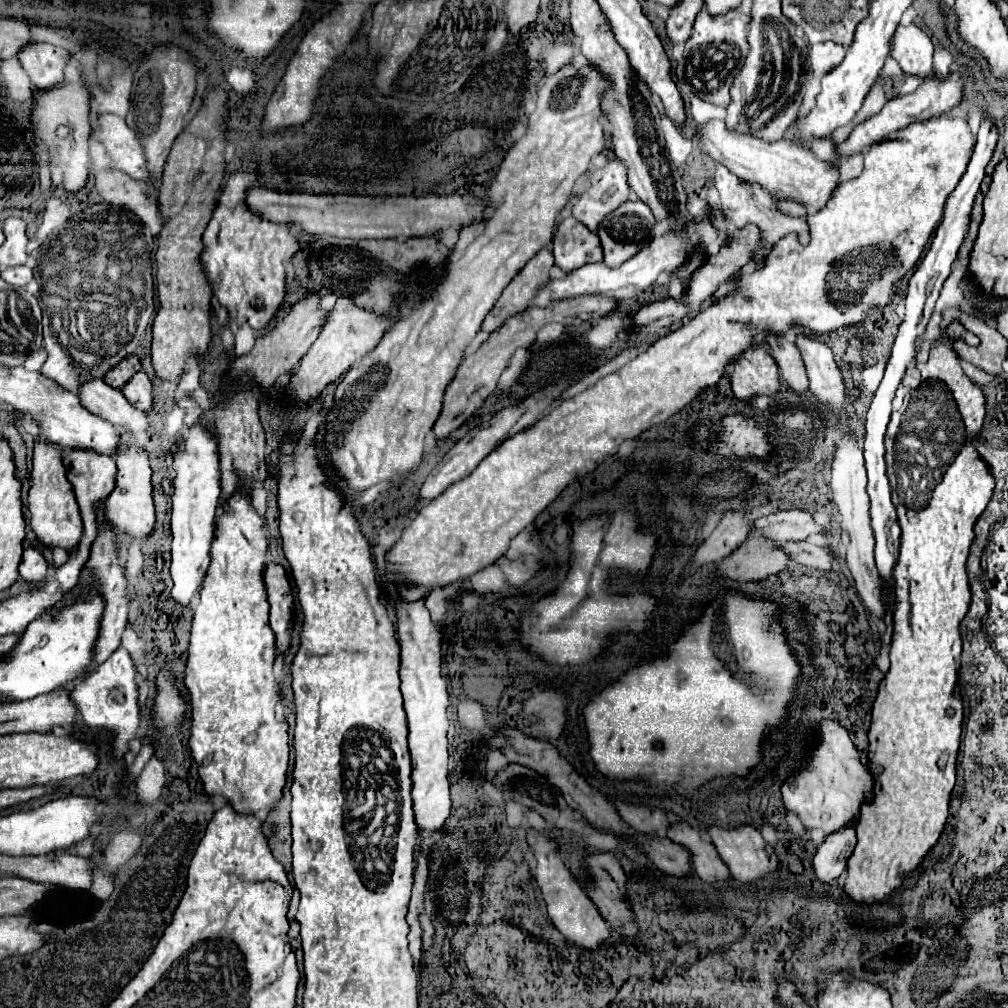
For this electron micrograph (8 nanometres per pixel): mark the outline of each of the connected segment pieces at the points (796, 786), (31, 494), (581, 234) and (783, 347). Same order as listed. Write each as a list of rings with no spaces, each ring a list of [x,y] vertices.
[[[834,721],[822,723],[820,747],[814,751],[808,767],[782,785],[782,799],[786,809],[796,813],[806,829],[822,829],[824,835],[856,823],[860,807],[874,799],[874,781],[844,727]]]
[[[36,437],[34,447],[34,467],[30,475],[30,491],[28,491],[28,511],[30,511],[30,525],[42,543],[48,549],[64,549],[72,551],[82,537],[82,517],[78,511],[78,503],[74,499],[74,489],[66,479],[66,469],[62,465],[62,453],[50,449],[44,439]]]
[[[568,217],[564,219],[558,227],[556,227],[556,233],[554,233],[554,263],[564,269],[564,271],[574,271],[578,267],[584,267],[588,263],[598,263],[602,261],[602,245],[598,243],[598,235],[594,235],[592,231],[588,231],[586,225],[578,223],[574,217]]]
[[[784,335],[768,337],[768,343],[774,351],[774,359],[780,367],[782,379],[788,383],[788,387],[794,393],[804,397],[804,393],[808,393],[808,375],[806,375],[798,347],[792,343],[790,337],[784,337]]]

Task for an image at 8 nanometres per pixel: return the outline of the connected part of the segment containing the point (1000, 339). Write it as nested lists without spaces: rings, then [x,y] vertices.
[[[946,309],[942,317],[944,319],[940,323],[940,329],[944,329],[950,321],[958,319],[968,331],[972,331],[974,335],[980,337],[978,347],[968,347],[962,341],[954,343],[954,349],[958,351],[958,355],[964,361],[980,367],[982,371],[986,371],[990,375],[1000,375],[1002,373],[1002,363],[1006,361],[1006,337],[998,329],[986,325],[976,315],[964,313],[960,309]]]

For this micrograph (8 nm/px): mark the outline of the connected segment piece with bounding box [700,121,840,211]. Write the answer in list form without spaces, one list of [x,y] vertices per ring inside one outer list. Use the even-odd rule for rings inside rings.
[[[708,121],[708,127],[700,131],[700,141],[702,141],[702,149],[714,161],[726,165],[742,181],[760,183],[772,195],[796,199],[804,203],[810,211],[818,211],[820,207],[824,207],[834,187],[840,181],[838,171],[830,167],[826,161],[816,159],[808,149],[802,149],[786,139],[780,139],[776,143],[766,143],[752,135],[728,131],[724,121]]]

